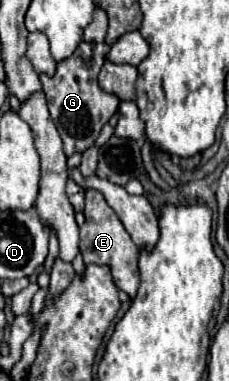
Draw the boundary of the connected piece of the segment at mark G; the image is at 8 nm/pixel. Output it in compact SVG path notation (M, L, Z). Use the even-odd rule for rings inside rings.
M81 42L65 62L57 64L57 72L53 78L41 74L41 84L47 98L49 114L63 138L63 148L67 156L73 156L75 152L85 152L89 146L93 146L103 124L109 122L109 118L115 114L119 106L119 98L103 92L97 84L97 74L105 62L107 52L109 46L105 42L95 44L95 48L89 42Z

